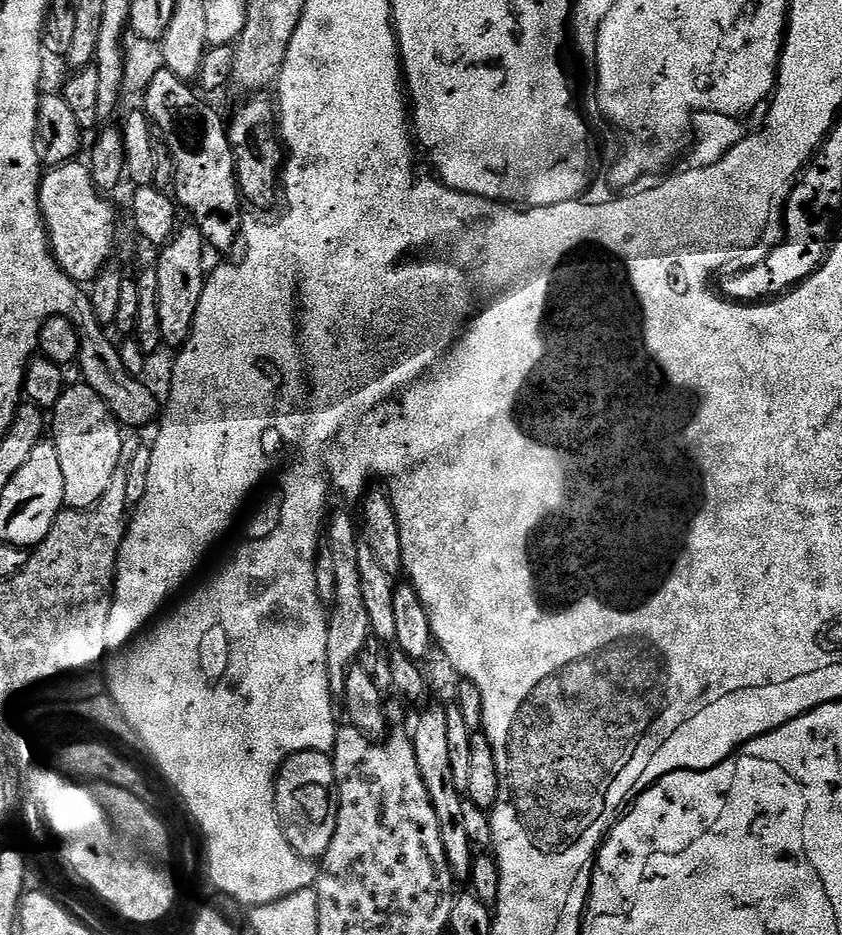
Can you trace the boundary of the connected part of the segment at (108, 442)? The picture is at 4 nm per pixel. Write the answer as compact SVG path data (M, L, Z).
M90 383L65 387L50 408L50 443L58 450L62 465L64 503L68 508L92 508L110 490L126 436L116 415Z

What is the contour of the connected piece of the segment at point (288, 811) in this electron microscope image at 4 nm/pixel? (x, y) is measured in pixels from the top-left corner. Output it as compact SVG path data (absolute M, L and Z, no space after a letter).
M299 752L289 756L276 775L276 816L284 828L290 846L304 860L319 861L330 846L330 838L334 838L334 830L338 826L338 810L340 795L336 789L336 775L331 755L327 752Z

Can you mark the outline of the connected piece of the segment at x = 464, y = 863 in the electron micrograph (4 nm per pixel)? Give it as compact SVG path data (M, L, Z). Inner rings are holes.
M428 708L420 716L416 729L411 729L412 745L418 758L418 768L424 773L422 780L426 782L426 790L430 800L434 802L434 812L438 814L438 826L442 830L442 844L446 846L446 856L450 862L450 870L457 881L467 881L472 875L472 857L474 847L465 829L465 815L462 814L462 804L465 793L458 790L454 782L454 769L450 763L448 708Z

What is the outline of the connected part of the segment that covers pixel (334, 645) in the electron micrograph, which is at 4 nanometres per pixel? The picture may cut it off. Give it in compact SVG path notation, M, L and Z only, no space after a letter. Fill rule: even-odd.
M333 511L331 513L330 519L326 524L326 546L330 549L332 556L334 557L334 571L335 576L338 581L338 587L336 593L334 594L334 602L330 605L330 615L328 616L328 633L326 634L326 666L328 667L328 677L330 678L330 690L332 691L333 697L340 698L343 697L344 687L346 686L346 680L348 678L348 672L351 668L357 667L360 655L364 652L364 647L367 646L368 640L370 641L370 637L372 636L372 627L370 626L370 614L366 614L366 605L364 605L364 598L362 595L362 577L358 571L358 546L362 542L361 533L358 531L357 521L354 519L352 521L352 516L348 512L336 512Z

